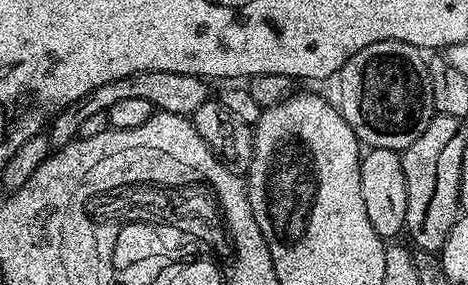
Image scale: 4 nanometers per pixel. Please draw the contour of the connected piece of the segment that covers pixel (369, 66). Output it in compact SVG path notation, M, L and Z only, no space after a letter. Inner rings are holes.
M399 40L364 46L364 50L356 53L337 73L337 80L341 114L359 141L370 148L405 150L424 134L428 122L436 114L427 57Z

